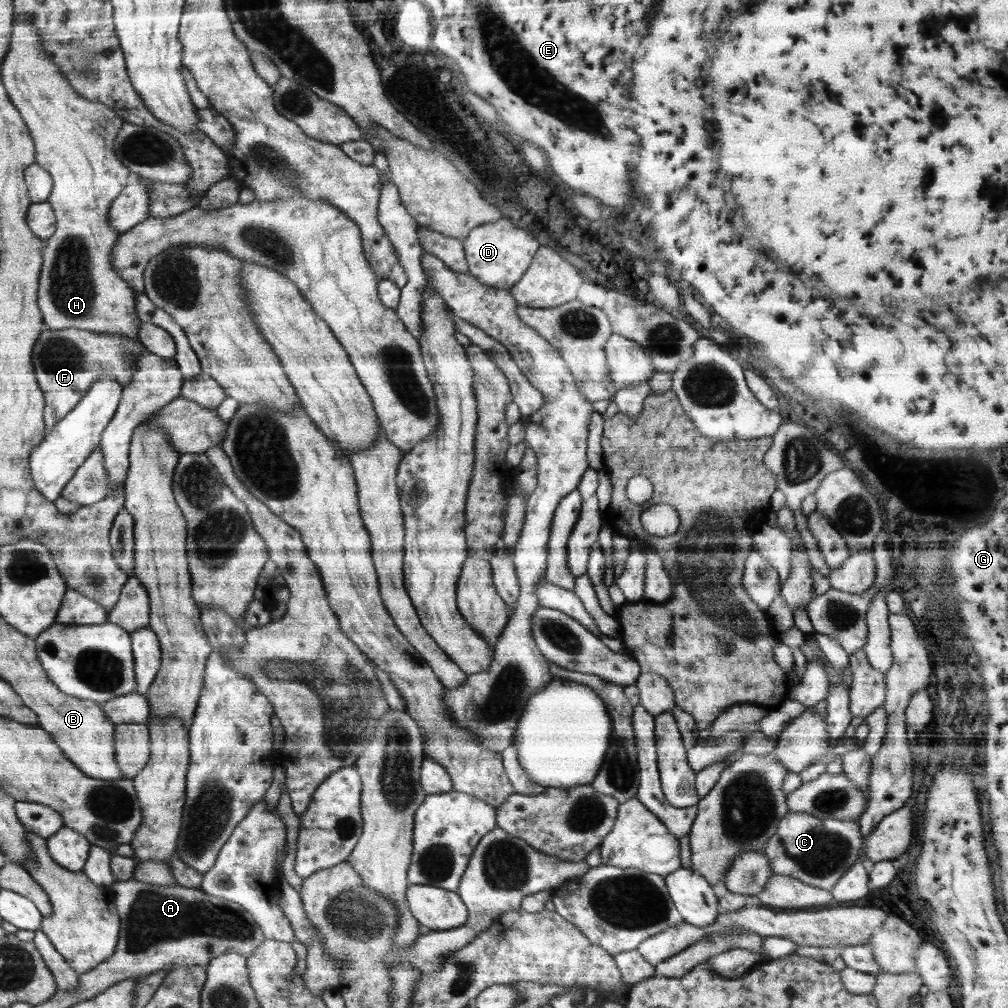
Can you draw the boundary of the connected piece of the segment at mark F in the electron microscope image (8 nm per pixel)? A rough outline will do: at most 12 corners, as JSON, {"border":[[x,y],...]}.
{"border":[[46,329],[34,366],[50,433],[102,376],[146,354],[130,338]]}

